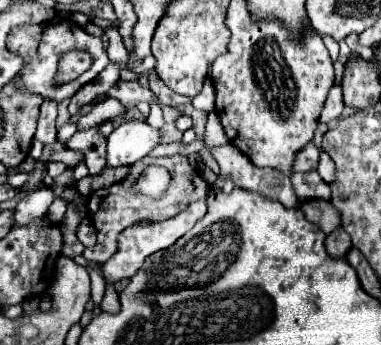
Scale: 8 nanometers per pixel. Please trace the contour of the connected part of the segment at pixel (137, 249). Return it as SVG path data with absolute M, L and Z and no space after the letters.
M172 217L172 219L166 219L166 221L160 221L160 223L134 223L134 225L130 225L130 227L126 227L120 235L118 235L118 251L104 263L104 275L106 275L106 279L108 281L112 281L112 283L116 283L116 281L120 281L120 279L126 279L126 277L132 277L138 269L140 269L140 265L142 265L142 261L148 257L148 255L152 255L152 253L156 253L156 251L160 251L160 249L168 249L170 245L174 245L176 243L176 239L180 239L184 233L188 233L190 229L192 229L194 225L178 225L178 221L176 221L176 217Z

